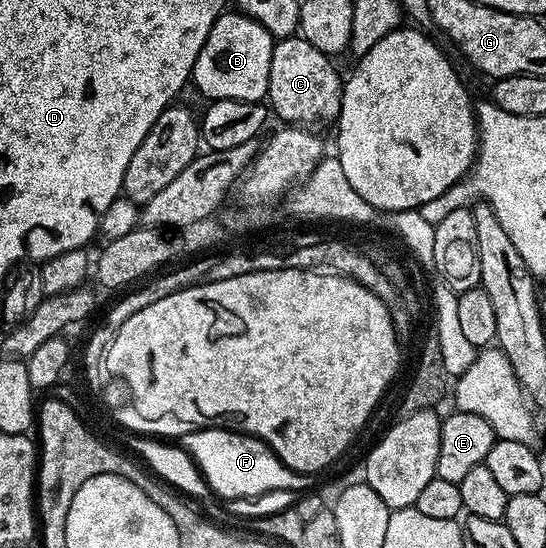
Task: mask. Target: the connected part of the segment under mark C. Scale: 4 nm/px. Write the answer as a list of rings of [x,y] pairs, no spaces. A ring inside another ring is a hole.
[[[291,37],[289,39],[277,40],[272,49],[272,65],[268,73],[268,107],[282,118],[281,122],[286,125],[314,125],[310,123],[333,124],[338,118],[342,108],[342,85],[343,76],[338,76],[334,68],[335,60],[325,55],[316,45],[312,45],[307,39]]]

